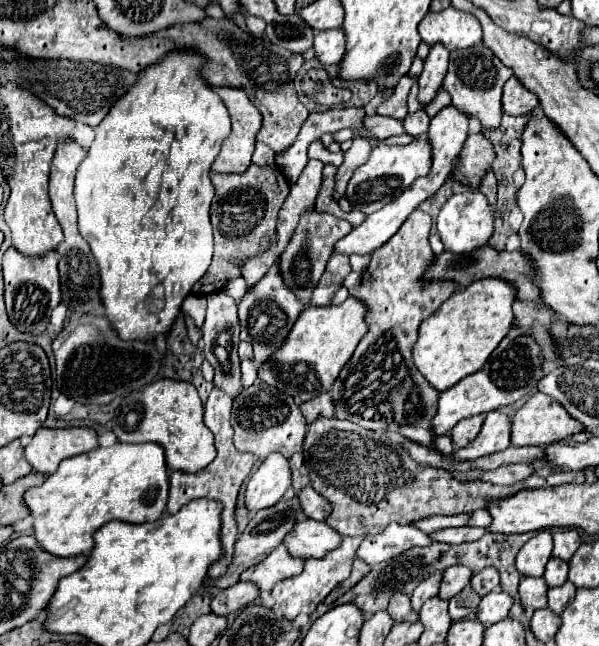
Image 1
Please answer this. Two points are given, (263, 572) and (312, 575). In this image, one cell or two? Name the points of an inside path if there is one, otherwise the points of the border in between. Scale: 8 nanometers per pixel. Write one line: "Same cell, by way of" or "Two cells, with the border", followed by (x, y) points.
Two cells, with the border (270, 592), (273, 589), (273, 586), (275, 586), (275, 584), (278, 584), (281, 580), (292, 578), (293, 576), (299, 575), (303, 571), (305, 559)

